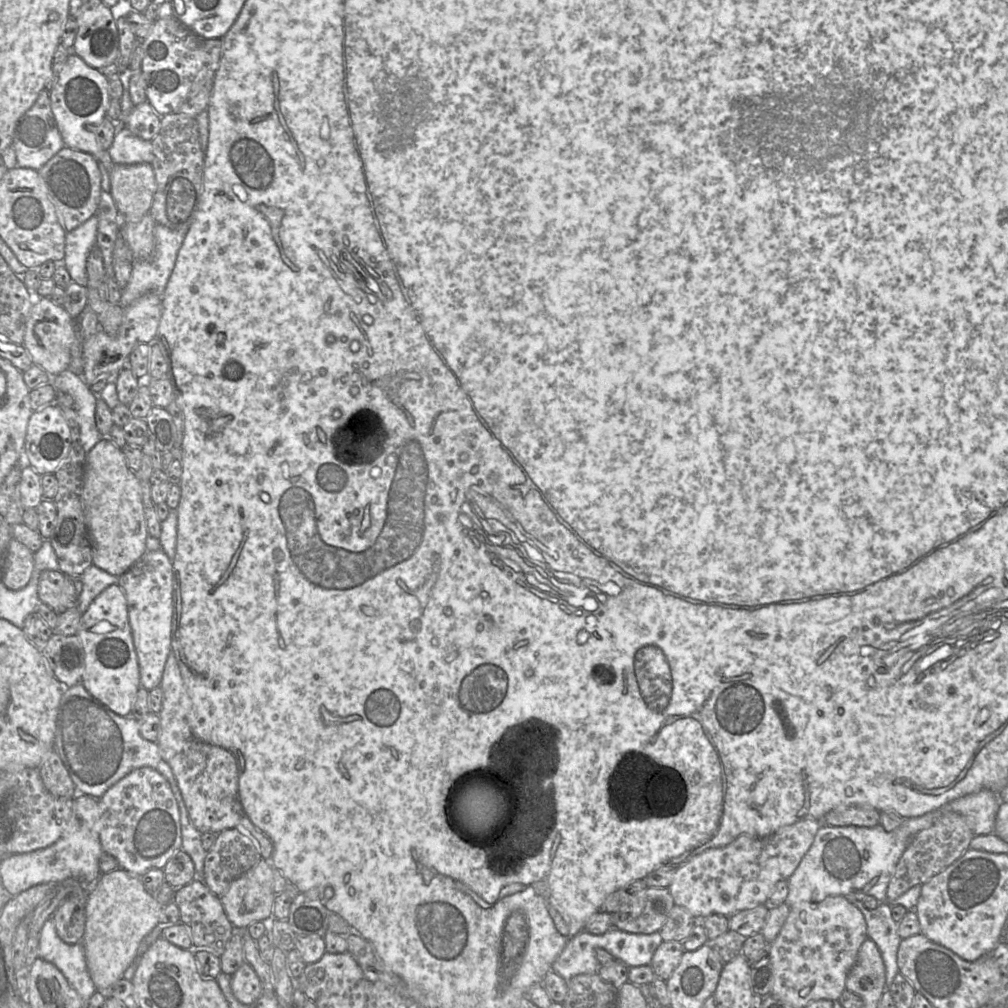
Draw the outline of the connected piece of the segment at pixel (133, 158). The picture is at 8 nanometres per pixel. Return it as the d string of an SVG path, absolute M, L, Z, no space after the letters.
M126 127L118 128L108 152L115 164L152 164L153 161L152 142L137 137Z

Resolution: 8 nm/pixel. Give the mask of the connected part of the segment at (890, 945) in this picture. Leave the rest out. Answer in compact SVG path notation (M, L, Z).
M848 899L862 913L866 926L867 938L877 945L885 966L886 989L893 982L899 969L897 952L902 938L898 934L898 924L892 919L891 905L881 902L875 909L867 909L856 899Z

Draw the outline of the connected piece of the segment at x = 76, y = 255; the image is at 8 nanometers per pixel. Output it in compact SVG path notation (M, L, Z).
M97 214L70 232L66 232L63 264L72 282L87 286L87 259L97 243Z

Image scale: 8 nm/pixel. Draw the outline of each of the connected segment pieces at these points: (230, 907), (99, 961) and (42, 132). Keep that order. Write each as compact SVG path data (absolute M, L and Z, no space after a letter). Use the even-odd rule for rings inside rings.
M261 859L248 872L234 880L221 902L229 921L236 930L247 930L254 922L273 918L274 867Z
M122 868L102 873L92 885L86 901L86 928L82 943L85 948L88 971L97 991L107 993L117 981L124 978L124 972L135 960L142 940L160 924L160 912L163 907L144 888L140 876Z
M42 90L32 107L20 118L11 147L16 153L17 167L31 168L37 171L65 147L51 110L50 92L48 90Z

